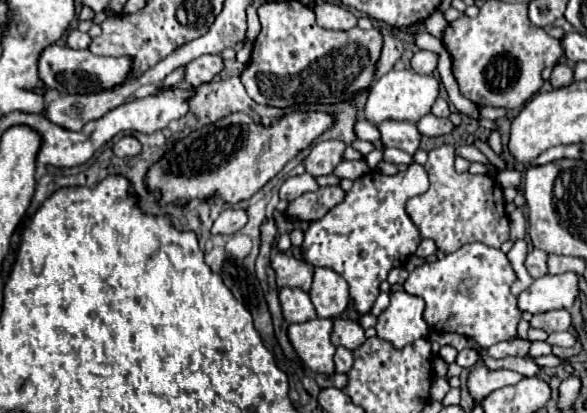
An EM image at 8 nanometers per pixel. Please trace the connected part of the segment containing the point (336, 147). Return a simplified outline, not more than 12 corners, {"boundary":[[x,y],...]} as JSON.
{"boundary":[[319,142],[303,160],[311,176],[331,174],[345,144]]}

